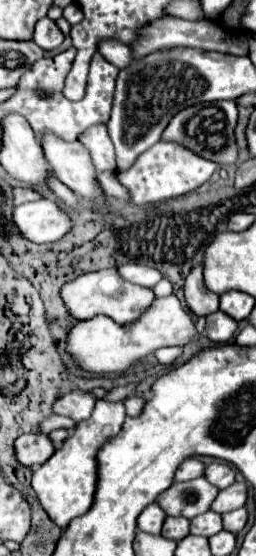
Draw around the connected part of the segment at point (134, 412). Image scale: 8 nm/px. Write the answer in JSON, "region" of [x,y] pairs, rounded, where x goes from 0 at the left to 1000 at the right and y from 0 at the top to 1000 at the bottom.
{"region":[[[535,712],[488,716],[488,737],[496,737],[496,748],[543,748],[551,737],[559,737],[559,727],[566,727],[566,719],[551,719],[551,716],[535,716]]]}

